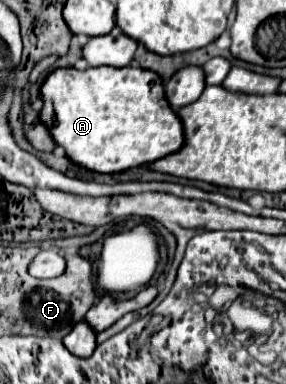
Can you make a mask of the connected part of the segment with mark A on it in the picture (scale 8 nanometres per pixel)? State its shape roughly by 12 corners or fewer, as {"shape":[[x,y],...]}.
{"shape":[[143,67],[45,79],[71,161],[117,173],[177,153],[181,119]]}

